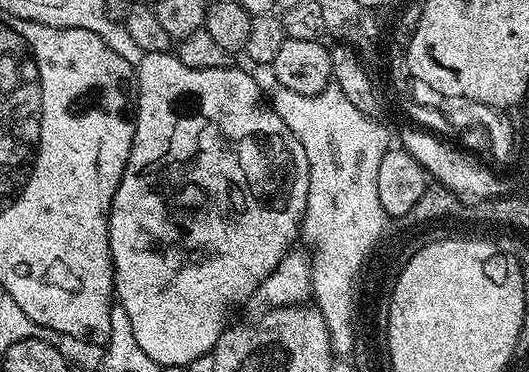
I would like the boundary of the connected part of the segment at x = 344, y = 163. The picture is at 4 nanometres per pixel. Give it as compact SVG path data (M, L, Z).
M253 65L251 69L255 89L264 95L286 128L294 132L298 144L306 148L310 184L302 238L316 252L316 258L314 254L311 259L311 297L322 320L326 320L333 351L337 355L348 354L356 346L348 322L352 274L356 274L364 251L379 234L384 212L382 204L378 204L378 164L382 164L386 149L384 130L379 121L350 104L337 88L329 88L314 96L302 96L290 92L286 84L278 84L278 76L274 76L271 66Z

